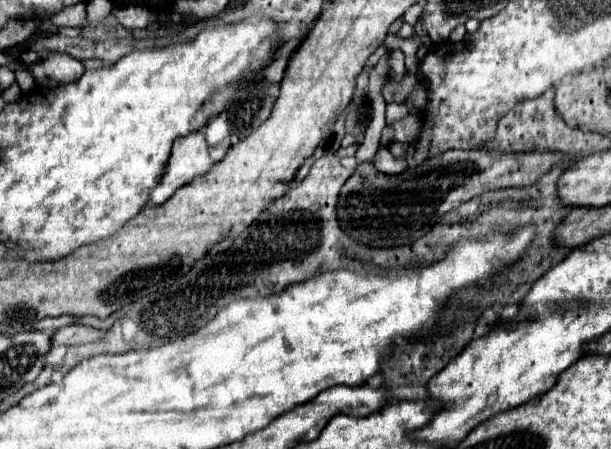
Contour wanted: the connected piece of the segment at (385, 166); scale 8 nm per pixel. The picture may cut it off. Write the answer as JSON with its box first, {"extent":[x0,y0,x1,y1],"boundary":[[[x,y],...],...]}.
{"extent":[375,145,407,173],"boundary":[[[381,145],[375,155],[375,167],[383,173],[401,173],[407,169],[407,163],[405,163],[405,159],[395,159],[389,153],[389,149],[385,145]]]}

